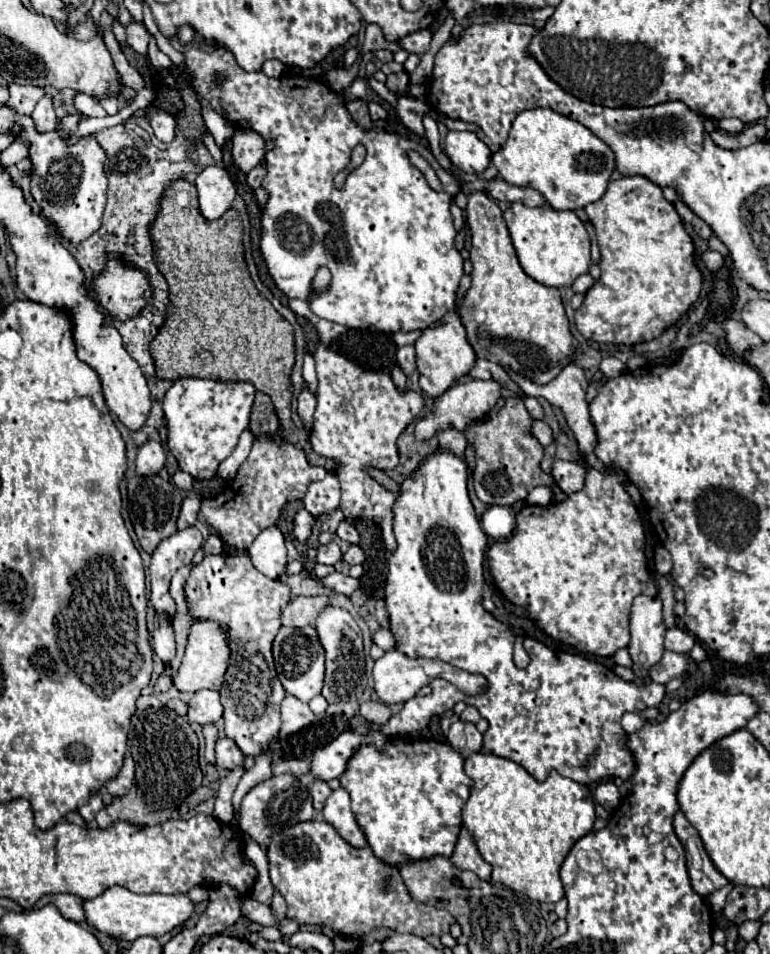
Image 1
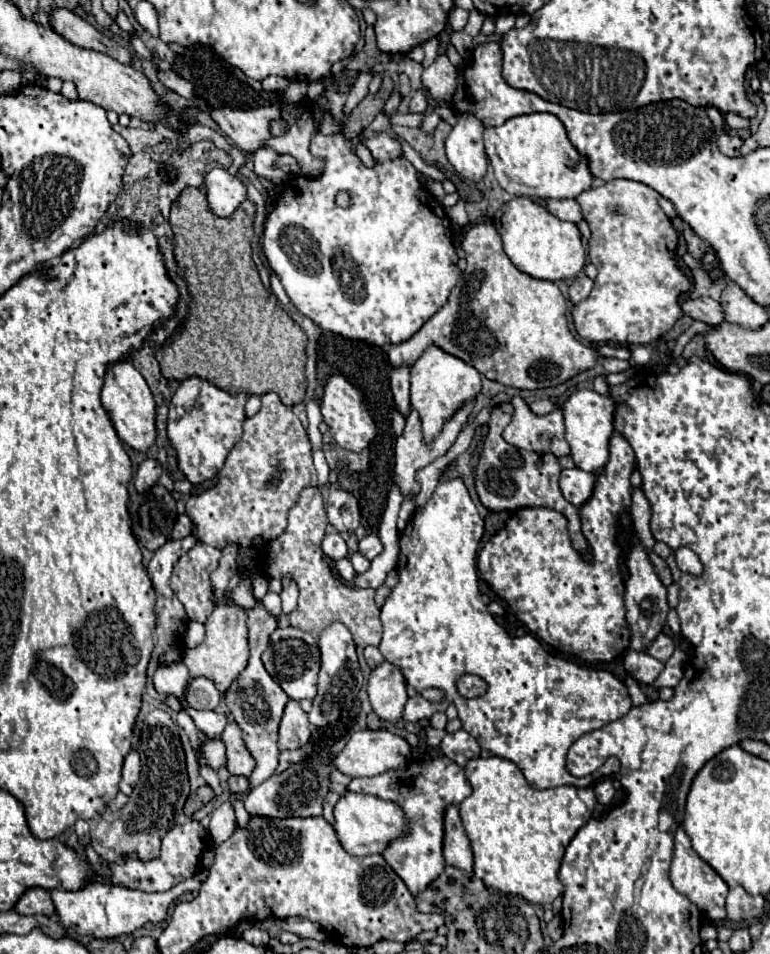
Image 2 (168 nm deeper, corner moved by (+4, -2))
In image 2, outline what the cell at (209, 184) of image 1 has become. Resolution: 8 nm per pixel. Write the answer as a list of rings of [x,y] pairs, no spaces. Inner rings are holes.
[[[211,169],[205,175],[207,201],[217,217],[231,217],[233,211],[247,199],[247,187],[227,169]]]

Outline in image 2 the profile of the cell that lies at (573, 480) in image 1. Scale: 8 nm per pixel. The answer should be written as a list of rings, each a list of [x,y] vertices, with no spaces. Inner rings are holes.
[[[565,469],[561,473],[559,479],[561,485],[561,493],[563,497],[573,503],[575,507],[581,507],[583,503],[587,503],[593,495],[593,487],[595,487],[595,477],[591,473],[585,473],[581,469]]]

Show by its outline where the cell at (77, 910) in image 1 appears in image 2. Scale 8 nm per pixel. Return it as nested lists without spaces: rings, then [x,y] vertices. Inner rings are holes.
[[[31,887],[27,889],[21,899],[13,907],[19,915],[53,915],[53,903],[49,901],[49,891],[41,887]]]

